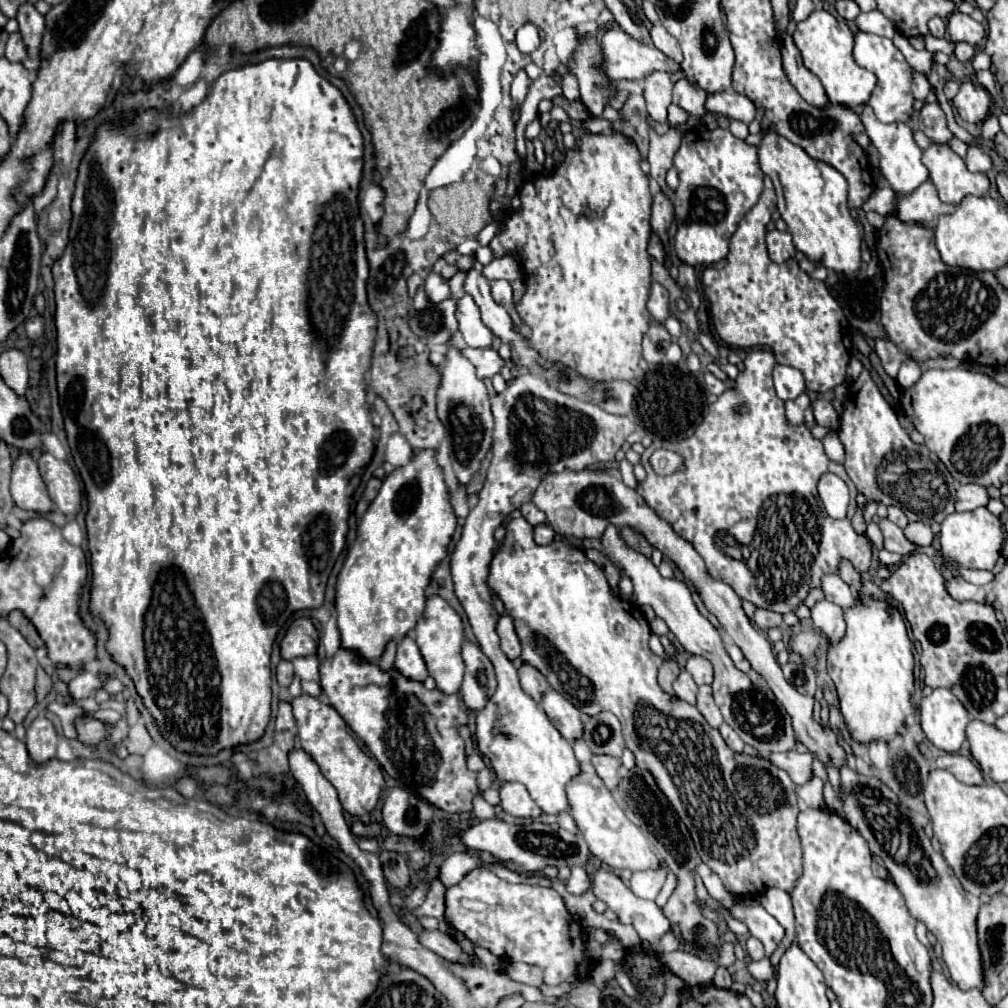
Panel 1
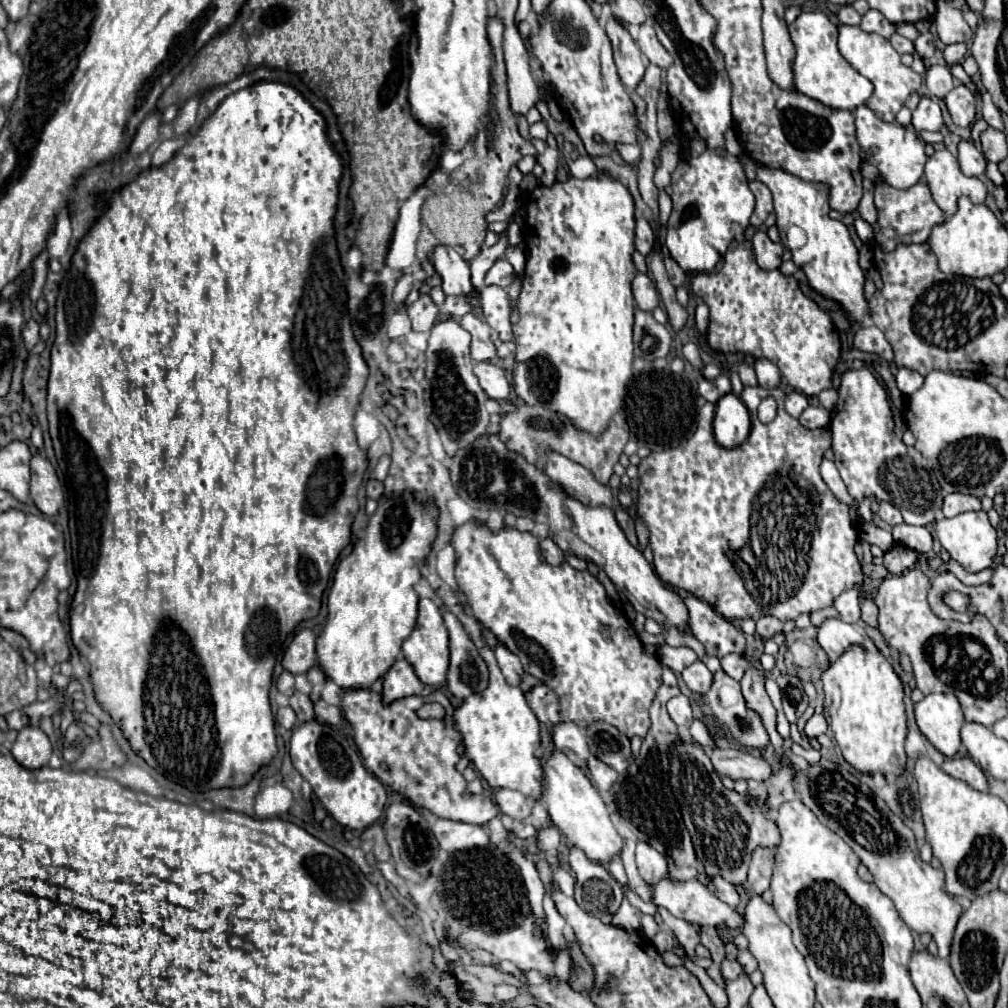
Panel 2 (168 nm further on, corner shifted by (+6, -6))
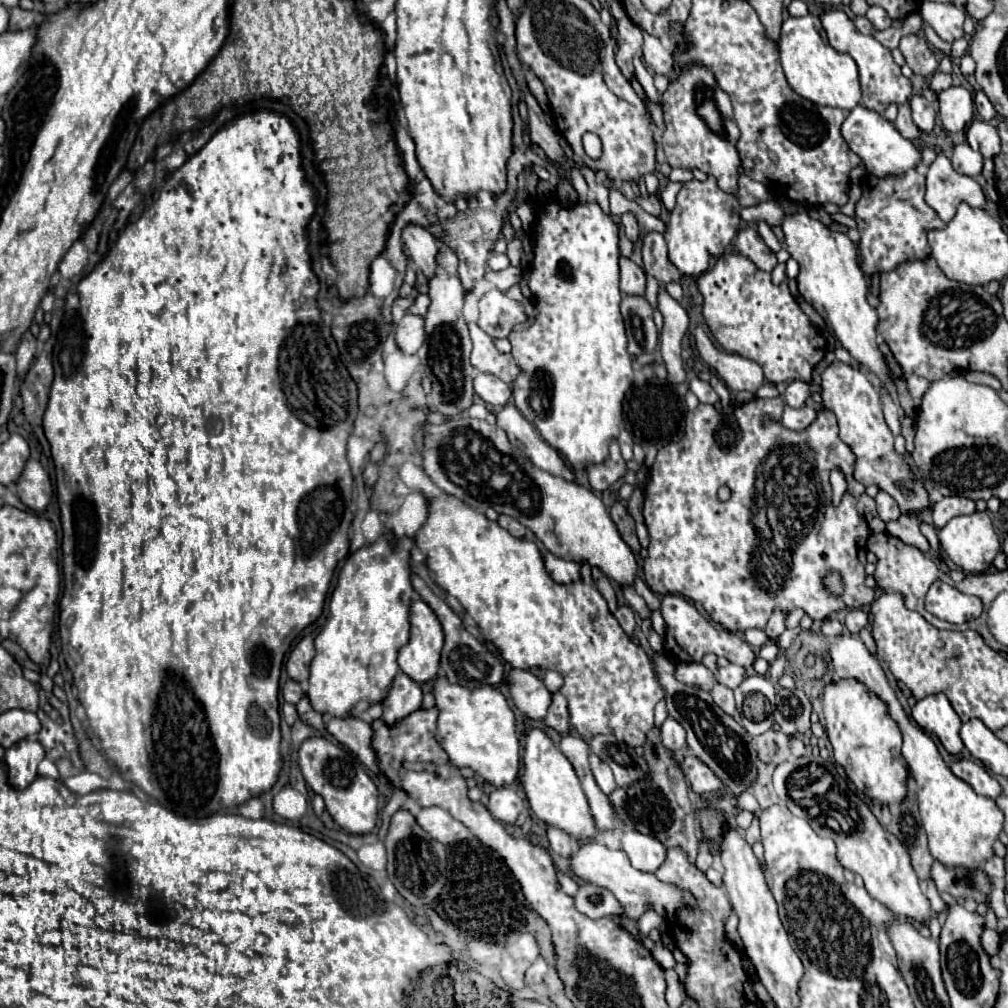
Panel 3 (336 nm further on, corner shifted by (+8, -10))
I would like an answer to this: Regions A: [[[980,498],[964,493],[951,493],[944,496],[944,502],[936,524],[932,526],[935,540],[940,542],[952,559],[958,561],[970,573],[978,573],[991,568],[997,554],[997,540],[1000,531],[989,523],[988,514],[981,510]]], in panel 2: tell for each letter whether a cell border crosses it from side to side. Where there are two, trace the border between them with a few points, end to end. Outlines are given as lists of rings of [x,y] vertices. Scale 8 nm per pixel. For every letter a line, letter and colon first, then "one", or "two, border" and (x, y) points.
A: two, border (980, 510), (959, 512), (949, 517), (941, 516)

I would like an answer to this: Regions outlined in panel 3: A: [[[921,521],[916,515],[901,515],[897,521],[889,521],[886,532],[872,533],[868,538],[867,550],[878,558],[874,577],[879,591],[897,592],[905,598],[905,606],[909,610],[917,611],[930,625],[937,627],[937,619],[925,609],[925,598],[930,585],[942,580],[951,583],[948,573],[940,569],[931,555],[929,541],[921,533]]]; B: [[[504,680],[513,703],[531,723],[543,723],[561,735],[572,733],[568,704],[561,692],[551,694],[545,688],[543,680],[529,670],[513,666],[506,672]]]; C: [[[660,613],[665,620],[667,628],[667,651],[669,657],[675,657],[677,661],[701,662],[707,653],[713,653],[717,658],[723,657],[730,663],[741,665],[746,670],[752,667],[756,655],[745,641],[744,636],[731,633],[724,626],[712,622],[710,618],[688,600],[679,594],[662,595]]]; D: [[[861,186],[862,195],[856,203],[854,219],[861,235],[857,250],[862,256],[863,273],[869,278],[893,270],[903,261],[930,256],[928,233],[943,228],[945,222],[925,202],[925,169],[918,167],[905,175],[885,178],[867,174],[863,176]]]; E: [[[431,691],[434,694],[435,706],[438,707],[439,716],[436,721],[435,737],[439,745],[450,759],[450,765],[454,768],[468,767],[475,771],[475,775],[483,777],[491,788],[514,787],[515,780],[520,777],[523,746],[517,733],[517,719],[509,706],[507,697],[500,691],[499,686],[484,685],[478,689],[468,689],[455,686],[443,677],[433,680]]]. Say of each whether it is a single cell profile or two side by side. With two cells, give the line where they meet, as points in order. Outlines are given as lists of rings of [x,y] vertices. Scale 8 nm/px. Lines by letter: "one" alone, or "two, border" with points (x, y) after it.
A: two, border (886, 532), (906, 544), (918, 548), (924, 554)
B: two, border (552, 694), (547, 708), (542, 722)
C: one
D: one
E: one

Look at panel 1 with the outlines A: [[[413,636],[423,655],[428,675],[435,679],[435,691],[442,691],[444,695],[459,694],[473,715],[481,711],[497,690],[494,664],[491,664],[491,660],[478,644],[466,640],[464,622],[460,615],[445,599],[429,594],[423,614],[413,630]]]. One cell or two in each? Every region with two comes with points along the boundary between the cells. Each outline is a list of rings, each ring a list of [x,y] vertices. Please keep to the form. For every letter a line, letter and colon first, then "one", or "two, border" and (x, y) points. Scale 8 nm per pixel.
A: two, border (467, 641), (461, 648), (464, 670), (459, 694)

